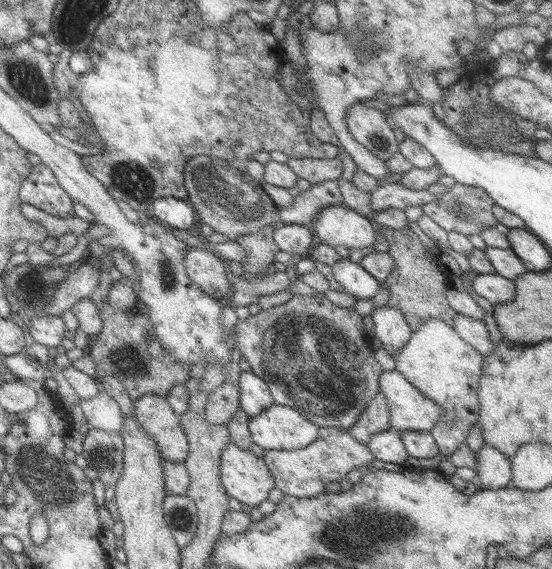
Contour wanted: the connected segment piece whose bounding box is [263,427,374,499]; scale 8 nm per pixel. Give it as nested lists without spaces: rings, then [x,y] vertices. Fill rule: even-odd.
[[[319,427],[316,441],[298,450],[266,451],[263,461],[267,464],[275,482],[275,488],[285,495],[310,498],[324,493],[326,484],[340,482],[354,469],[365,471],[374,460],[367,446],[356,441],[348,429]]]

